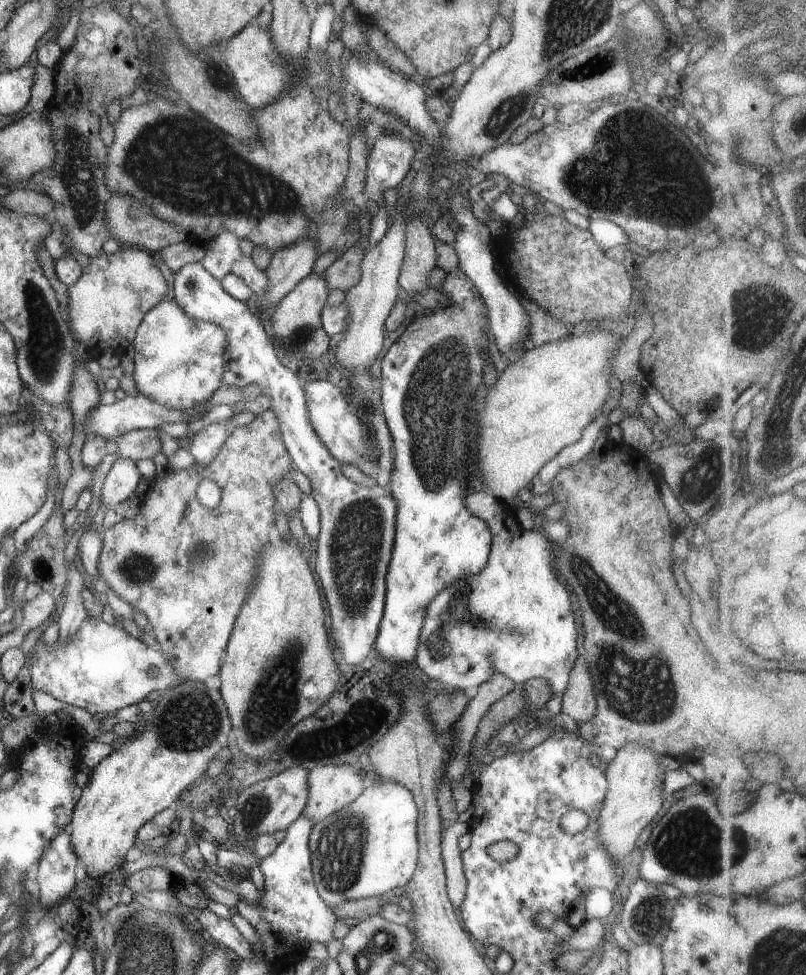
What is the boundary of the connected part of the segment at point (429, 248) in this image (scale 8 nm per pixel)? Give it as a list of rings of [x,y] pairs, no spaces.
[[[417,216],[407,224],[398,287],[409,297],[429,288],[426,280],[430,271],[435,268],[436,260],[434,241],[426,222],[419,220]]]

